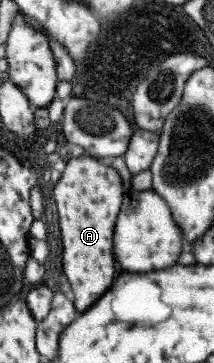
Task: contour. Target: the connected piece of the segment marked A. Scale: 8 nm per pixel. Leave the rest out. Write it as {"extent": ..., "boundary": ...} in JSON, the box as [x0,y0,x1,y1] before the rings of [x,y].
{"extent":[52,155,121,313],"boundary":[[[87,155],[68,159],[60,176],[52,192],[61,228],[63,272],[71,284],[73,306],[81,313],[113,282],[115,260],[111,248],[111,232],[121,206],[121,184],[119,174],[107,161],[89,158]]]}

